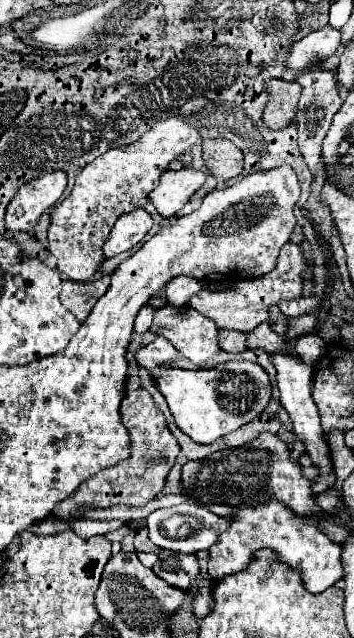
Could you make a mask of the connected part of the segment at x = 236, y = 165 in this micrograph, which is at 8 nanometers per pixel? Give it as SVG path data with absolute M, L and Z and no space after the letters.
M205 139L203 141L203 161L213 177L235 179L243 171L243 153L227 139Z

